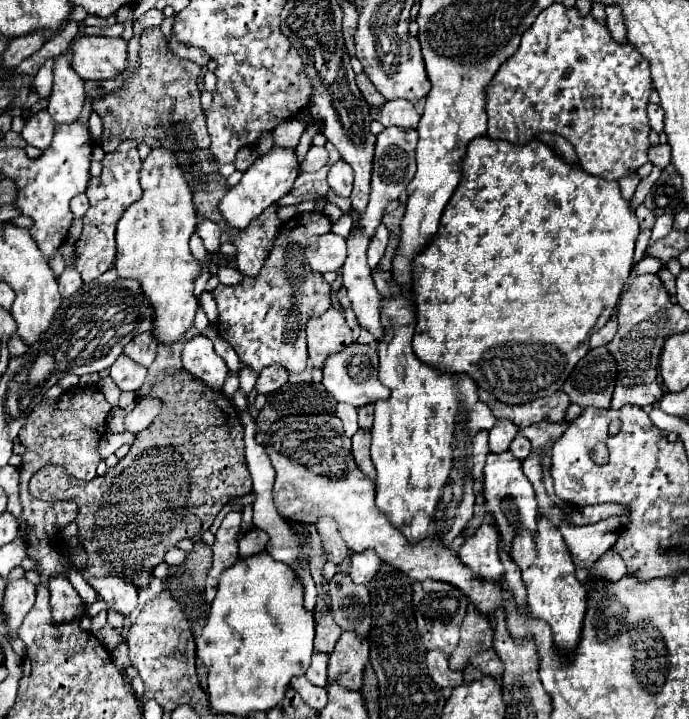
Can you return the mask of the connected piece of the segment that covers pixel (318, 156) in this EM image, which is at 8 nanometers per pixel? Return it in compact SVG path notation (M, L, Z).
M310 147L304 161L302 161L302 165L300 165L300 171L314 173L322 165L326 165L326 161L328 161L328 151L324 147Z

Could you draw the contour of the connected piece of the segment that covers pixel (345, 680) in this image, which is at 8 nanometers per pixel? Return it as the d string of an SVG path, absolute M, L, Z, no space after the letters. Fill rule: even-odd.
M344 631L338 639L328 663L328 685L336 683L350 691L360 691L364 683L364 667L368 663L368 639Z

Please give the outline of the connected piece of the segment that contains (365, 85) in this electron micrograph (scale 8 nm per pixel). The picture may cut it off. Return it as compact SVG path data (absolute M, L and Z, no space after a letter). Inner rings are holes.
M362 73L362 75L358 75L356 77L356 85L358 85L358 89L360 89L360 93L364 95L364 99L366 99L366 103L368 103L368 107L372 109L372 111L378 111L384 103L386 103L386 99L376 91L376 87L366 79L366 75Z

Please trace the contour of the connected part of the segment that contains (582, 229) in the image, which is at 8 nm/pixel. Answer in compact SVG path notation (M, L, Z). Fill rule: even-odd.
M476 137L462 159L460 183L444 207L436 235L428 245L412 259L412 299L416 303L416 331L412 349L416 357L440 371L454 371L470 375L476 385L492 393L498 401L508 405L520 405L538 397L548 397L562 389L564 381L572 373L574 365L588 353L588 339L610 319L610 313L618 301L620 289L632 269L634 243L638 237L638 219L630 211L630 203L620 195L618 181L606 181L588 175L582 167L568 167L560 163L550 147L534 139L530 145L512 145L508 141L496 141L490 137Z

